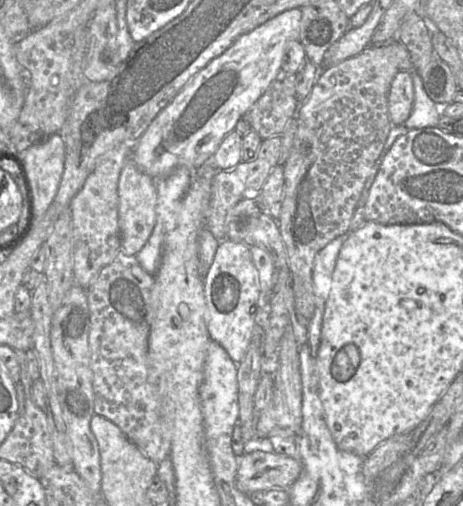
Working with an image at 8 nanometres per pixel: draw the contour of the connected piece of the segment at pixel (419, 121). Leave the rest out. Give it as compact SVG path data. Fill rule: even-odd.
M412 70L411 73L414 86L414 103L411 114L402 125L392 126L384 144L384 148L365 182L364 189L357 203L358 207L366 204L369 190L378 173L380 165L397 138L406 134L410 129L422 129L438 126L442 115L442 107L445 105L439 105L429 98L424 89L421 76L418 74L417 70Z

